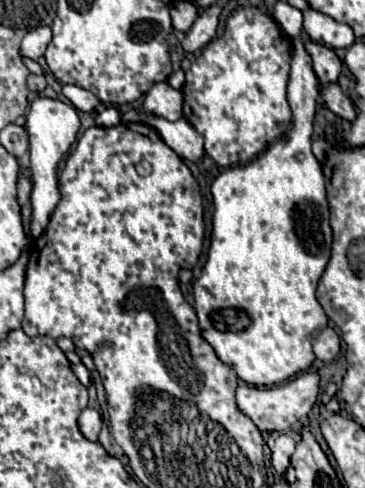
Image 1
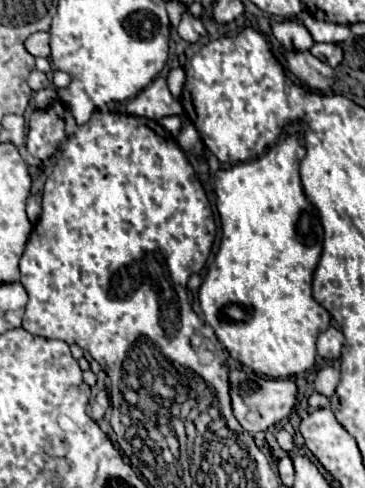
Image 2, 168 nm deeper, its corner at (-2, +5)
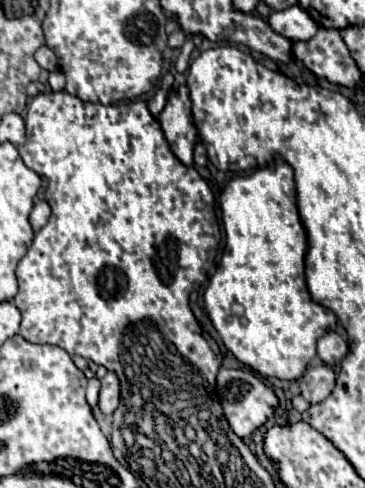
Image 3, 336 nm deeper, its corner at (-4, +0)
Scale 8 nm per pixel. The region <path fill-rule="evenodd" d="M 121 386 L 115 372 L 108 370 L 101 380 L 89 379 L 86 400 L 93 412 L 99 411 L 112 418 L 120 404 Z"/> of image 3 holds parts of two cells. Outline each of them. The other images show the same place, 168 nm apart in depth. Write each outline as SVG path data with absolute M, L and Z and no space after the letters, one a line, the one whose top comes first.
M108 370L105 377L100 380L98 397L98 411L112 418L120 404L121 386L115 372Z
M97 378L89 379L86 388L86 400L93 412L98 411L98 397L100 392L100 380Z

